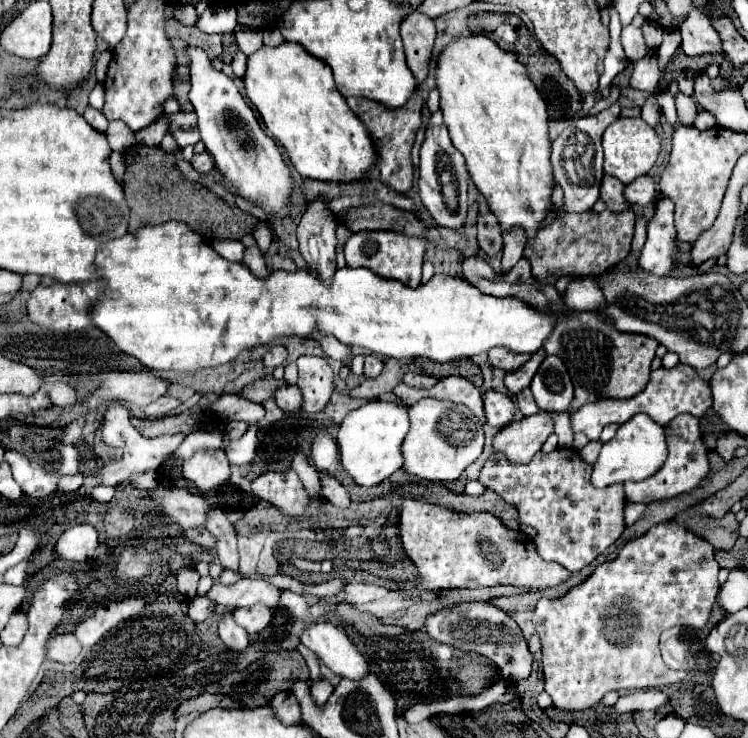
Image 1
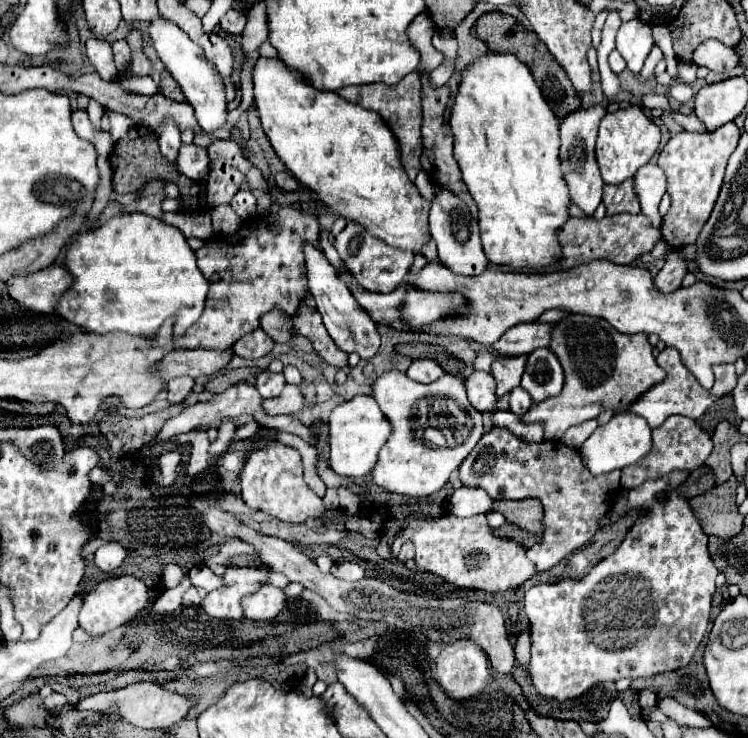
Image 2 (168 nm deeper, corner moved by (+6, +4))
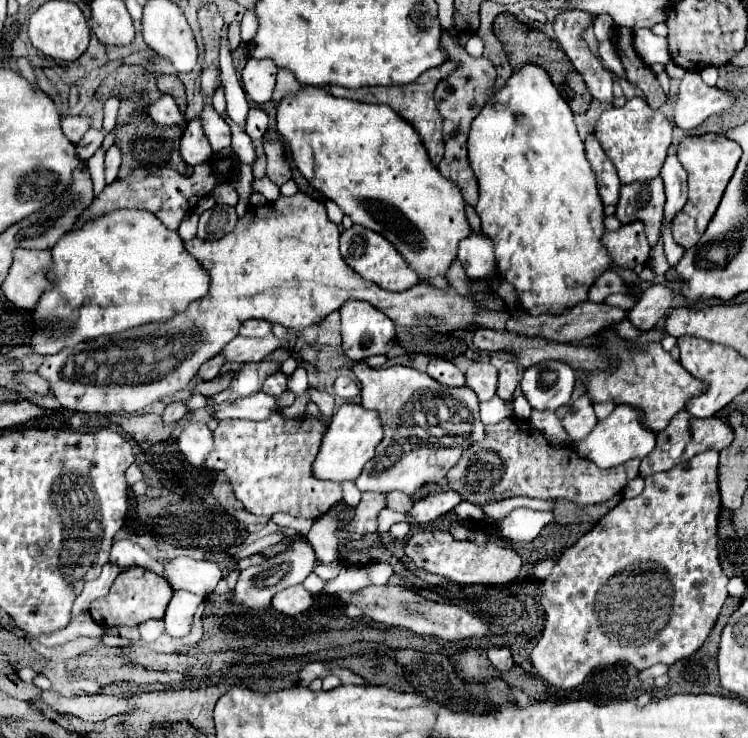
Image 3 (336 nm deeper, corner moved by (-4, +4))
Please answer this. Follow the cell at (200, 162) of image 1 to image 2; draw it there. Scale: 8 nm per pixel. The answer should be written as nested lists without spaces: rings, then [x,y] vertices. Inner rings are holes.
[[[182,146],[178,154],[178,170],[180,174],[204,184],[208,176],[208,154],[202,146]]]

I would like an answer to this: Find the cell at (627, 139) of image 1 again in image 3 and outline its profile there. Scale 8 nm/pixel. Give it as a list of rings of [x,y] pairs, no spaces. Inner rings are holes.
[[[630,98],[622,108],[606,110],[594,122],[594,134],[608,158],[614,162],[620,182],[650,180],[660,174],[660,166],[668,154],[672,142],[672,124],[660,110],[652,110],[644,98]]]

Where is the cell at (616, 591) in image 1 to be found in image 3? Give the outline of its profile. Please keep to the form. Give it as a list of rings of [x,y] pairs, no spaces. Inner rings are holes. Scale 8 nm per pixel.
[[[712,450],[712,452],[696,454],[696,458],[690,458],[688,462],[682,462],[680,466],[674,466],[668,472],[648,476],[646,488],[640,496],[630,498],[630,500],[622,500],[616,508],[612,508],[606,516],[602,516],[598,520],[598,524],[588,534],[584,534],[570,550],[566,550],[562,554],[562,558],[556,562],[556,566],[552,568],[550,576],[544,580],[544,592],[542,592],[542,598],[540,598],[542,606],[546,610],[546,626],[544,626],[542,638],[534,646],[530,658],[532,658],[534,668],[542,676],[542,680],[548,682],[554,688],[568,690],[568,688],[580,686],[596,666],[608,666],[608,664],[616,664],[616,662],[630,662],[638,670],[646,670],[654,664],[658,664],[658,662],[674,664],[682,658],[692,656],[704,644],[704,640],[708,638],[712,626],[716,624],[720,608],[728,598],[728,592],[726,592],[728,576],[720,568],[718,548],[716,548],[718,546],[720,510],[722,510],[722,502],[720,502],[720,490],[718,490],[718,452]]]

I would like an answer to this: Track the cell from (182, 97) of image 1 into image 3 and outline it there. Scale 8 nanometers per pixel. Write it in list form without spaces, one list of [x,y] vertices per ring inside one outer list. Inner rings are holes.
[[[162,74],[162,76],[158,76],[156,86],[158,86],[158,90],[160,90],[160,92],[170,94],[170,96],[176,100],[176,104],[178,104],[178,108],[180,108],[182,112],[186,110],[184,84],[178,80],[178,76],[168,76],[168,74]]]

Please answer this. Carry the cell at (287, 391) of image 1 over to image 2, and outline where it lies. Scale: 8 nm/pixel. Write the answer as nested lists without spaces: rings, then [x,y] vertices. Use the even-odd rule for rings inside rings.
[[[264,370],[256,376],[256,388],[264,400],[276,398],[278,394],[282,394],[284,386],[286,386],[286,380],[282,374],[272,374],[270,370]]]

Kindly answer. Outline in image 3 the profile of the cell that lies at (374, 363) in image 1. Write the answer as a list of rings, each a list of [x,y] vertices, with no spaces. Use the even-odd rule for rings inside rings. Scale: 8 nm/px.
[[[348,300],[342,308],[342,348],[354,360],[366,360],[376,354],[386,354],[394,346],[394,322],[368,302]]]

